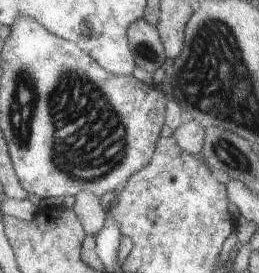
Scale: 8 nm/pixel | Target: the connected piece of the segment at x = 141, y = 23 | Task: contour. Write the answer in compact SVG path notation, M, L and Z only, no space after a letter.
M140 18L128 26L127 38L138 67L154 73L164 65L167 53L156 26Z

